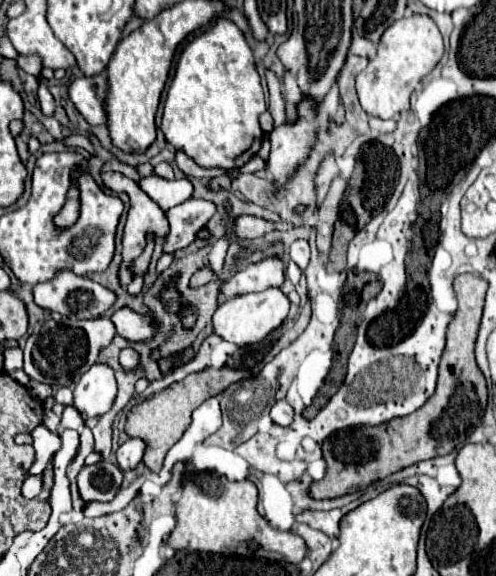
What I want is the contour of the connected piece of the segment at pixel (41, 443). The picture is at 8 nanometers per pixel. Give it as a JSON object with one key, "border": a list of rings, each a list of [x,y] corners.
{"border":[[[45,425],[35,427],[35,431],[31,433],[33,437],[33,447],[37,453],[35,463],[29,467],[29,475],[37,475],[43,473],[43,469],[47,467],[47,463],[53,459],[53,455],[59,451],[61,447],[61,439],[57,433],[49,431]]]}

